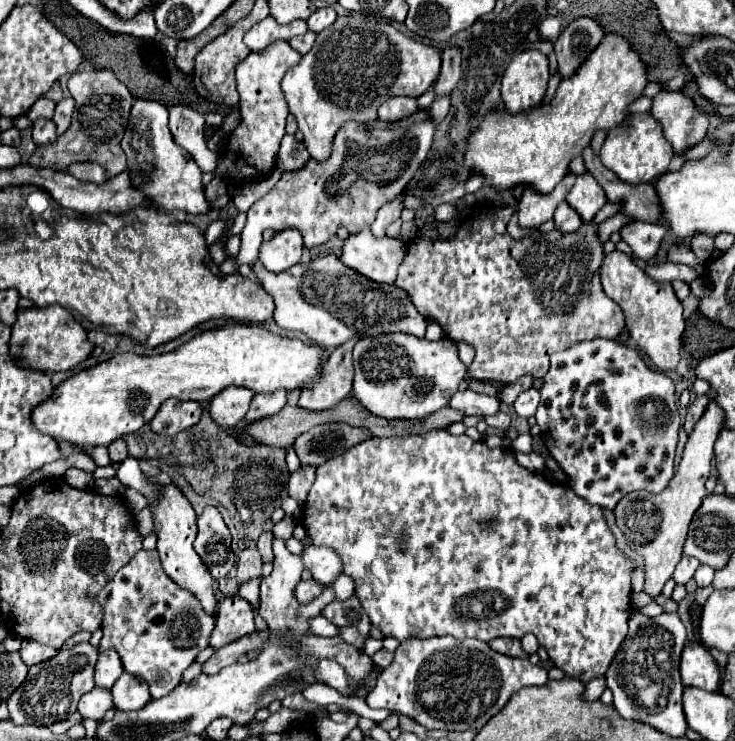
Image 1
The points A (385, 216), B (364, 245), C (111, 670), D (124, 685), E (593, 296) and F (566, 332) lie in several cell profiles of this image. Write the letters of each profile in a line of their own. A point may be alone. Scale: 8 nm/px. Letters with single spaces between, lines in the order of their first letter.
A
B
C
D
E F

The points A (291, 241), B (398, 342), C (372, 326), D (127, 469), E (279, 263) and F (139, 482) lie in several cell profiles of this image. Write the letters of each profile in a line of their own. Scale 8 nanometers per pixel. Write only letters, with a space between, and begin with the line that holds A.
A E
B
C
D F

